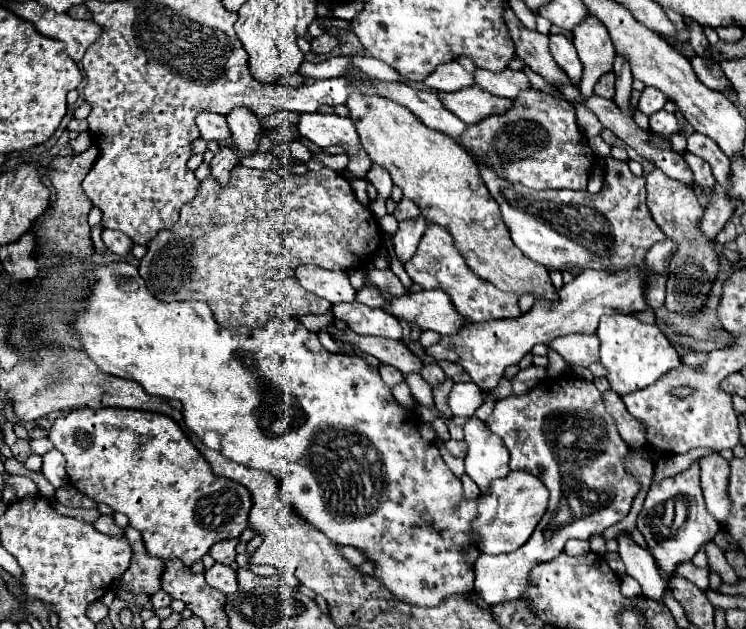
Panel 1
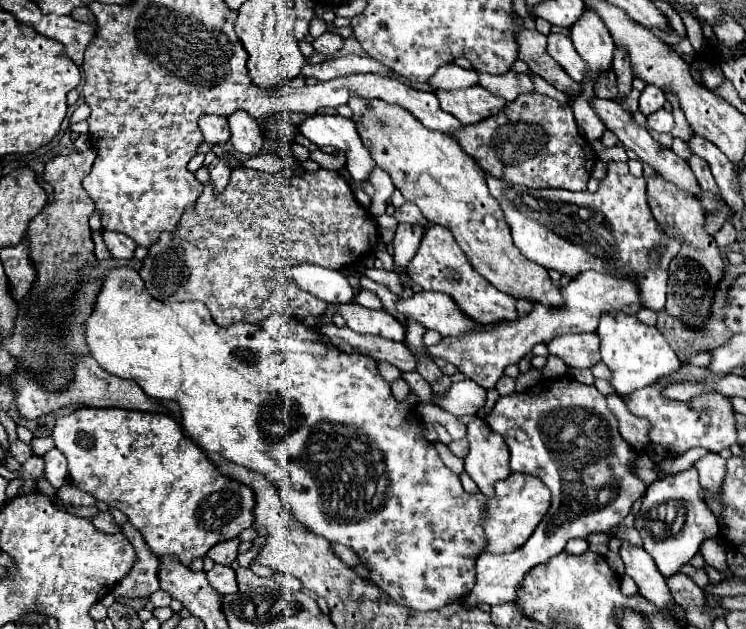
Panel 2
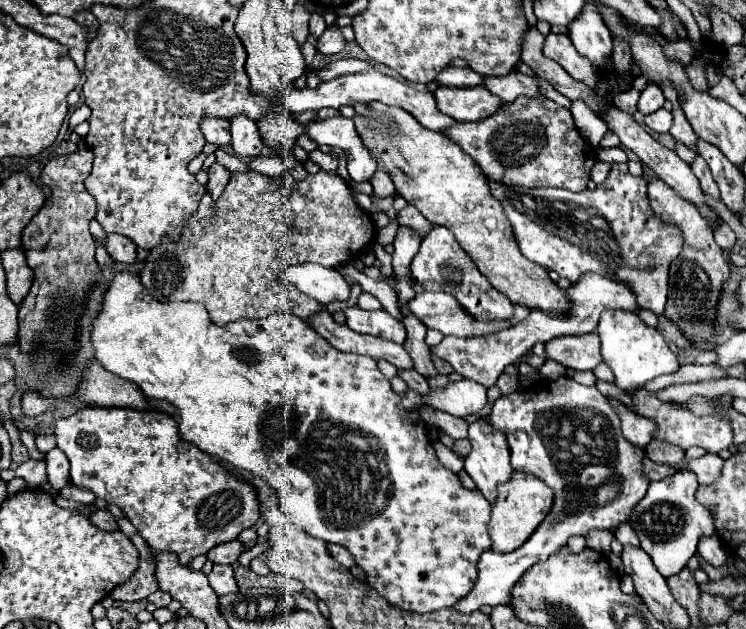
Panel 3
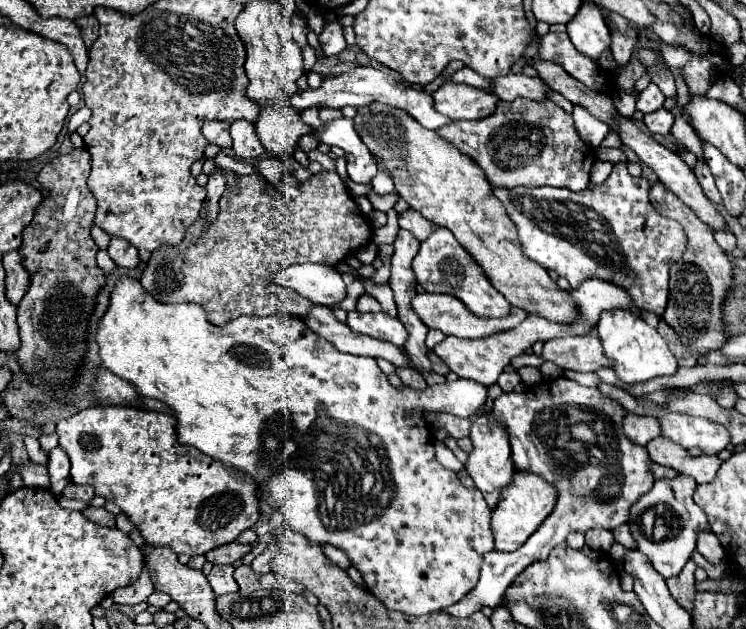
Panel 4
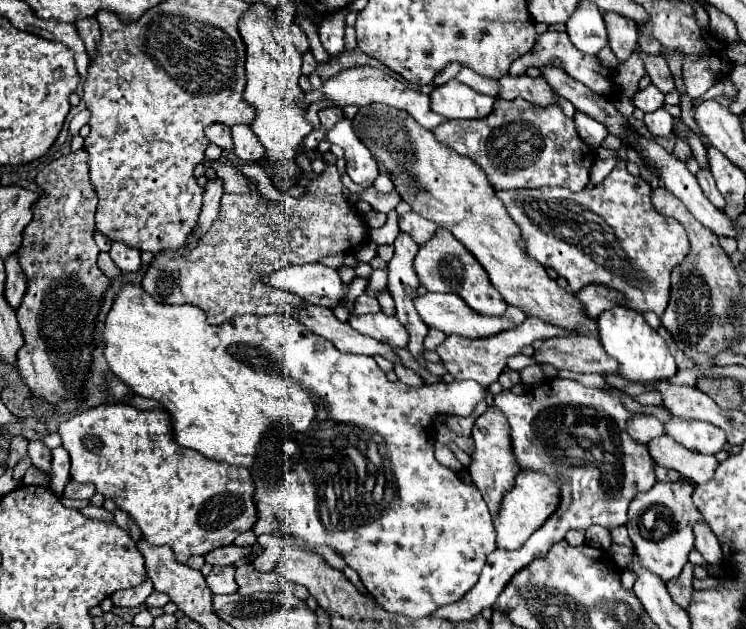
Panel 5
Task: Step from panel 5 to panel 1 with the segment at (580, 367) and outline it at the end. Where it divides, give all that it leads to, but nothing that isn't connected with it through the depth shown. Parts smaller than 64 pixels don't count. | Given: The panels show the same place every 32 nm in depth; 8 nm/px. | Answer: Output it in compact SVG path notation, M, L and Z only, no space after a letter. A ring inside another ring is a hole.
M570 334L550 342L550 350L558 352L570 366L590 366L598 362L596 334Z

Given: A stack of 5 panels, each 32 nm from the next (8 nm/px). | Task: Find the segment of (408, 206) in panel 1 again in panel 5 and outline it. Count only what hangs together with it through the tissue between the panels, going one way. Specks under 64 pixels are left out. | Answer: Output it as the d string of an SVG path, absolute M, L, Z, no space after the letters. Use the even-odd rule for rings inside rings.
M408 212L404 216L398 218L398 226L402 232L406 232L408 236L412 236L412 240L416 240L418 246L424 246L428 242L428 238L432 238L432 234L436 232L436 224L422 218L416 212Z

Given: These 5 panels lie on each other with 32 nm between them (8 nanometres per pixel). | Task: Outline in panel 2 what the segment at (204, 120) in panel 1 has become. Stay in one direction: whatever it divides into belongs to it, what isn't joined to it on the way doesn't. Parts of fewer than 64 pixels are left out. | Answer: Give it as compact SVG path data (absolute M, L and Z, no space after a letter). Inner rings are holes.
M200 116L198 120L204 140L210 144L224 144L230 140L228 120L224 116Z

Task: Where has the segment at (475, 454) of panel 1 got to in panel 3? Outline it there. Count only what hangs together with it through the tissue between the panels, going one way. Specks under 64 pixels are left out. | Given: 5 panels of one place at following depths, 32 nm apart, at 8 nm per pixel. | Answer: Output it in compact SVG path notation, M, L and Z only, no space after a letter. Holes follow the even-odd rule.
M488 418L474 420L470 424L468 438L472 442L472 452L464 460L464 470L492 504L496 500L496 486L504 484L514 472L508 442L504 442L504 436L498 430L492 430L492 422L488 422Z

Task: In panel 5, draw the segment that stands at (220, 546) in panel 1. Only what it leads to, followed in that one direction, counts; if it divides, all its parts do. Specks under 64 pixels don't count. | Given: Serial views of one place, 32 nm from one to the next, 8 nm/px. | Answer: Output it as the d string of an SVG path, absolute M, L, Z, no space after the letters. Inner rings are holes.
M230 544L230 546L216 548L216 550L208 552L208 554L204 556L204 560L206 560L210 566L228 566L228 564L234 564L236 560L248 556L250 550L252 550L252 548L238 548L238 546Z

